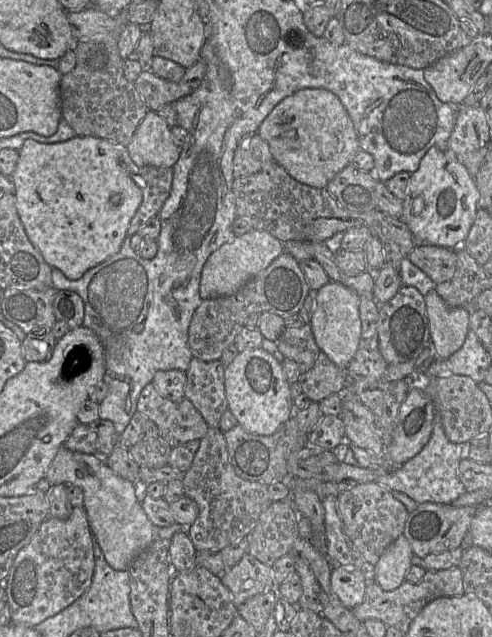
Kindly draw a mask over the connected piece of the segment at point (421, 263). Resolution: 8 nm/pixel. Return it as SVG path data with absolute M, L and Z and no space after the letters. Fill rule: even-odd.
M434 245L414 247L408 254L408 259L435 284L450 280L457 265L457 258L452 249Z

